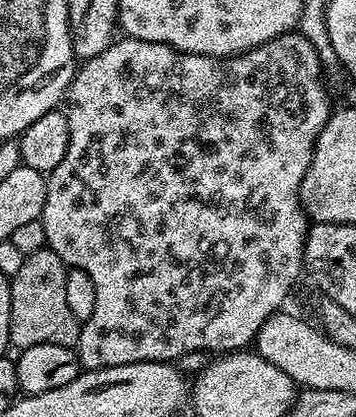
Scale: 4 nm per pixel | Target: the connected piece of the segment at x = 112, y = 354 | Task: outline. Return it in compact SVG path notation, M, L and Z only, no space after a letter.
M300 32L281 34L279 38L268 40L256 48L244 51L243 54L235 54L232 58L213 58L212 56L200 56L199 54L185 54L179 50L173 50L171 46L122 36L111 42L108 48L104 48L104 52L100 52L100 56L92 56L85 59L75 69L74 79L70 81L70 87L66 90L64 99L64 113L68 120L68 132L70 133L68 136L68 152L64 152L64 160L60 160L60 164L56 164L56 168L50 171L47 177L46 199L44 200L40 221L44 224L47 247L54 250L56 256L60 256L60 260L65 262L67 267L88 272L88 276L92 276L92 284L96 288L96 308L92 311L90 319L81 323L78 331L76 353L78 355L79 367L83 371L103 370L104 368L112 368L120 364L136 364L137 362L173 363L175 360L178 360L174 358L182 358L185 354L194 354L197 350L218 350L214 352L240 350L249 347L257 339L264 320L268 320L273 314L279 313L283 309L282 301L289 296L290 289L298 282L298 277L303 277L304 274L302 249L306 243L308 217L302 209L301 200L298 198L301 181L304 178L304 174L308 172L310 163L312 163L317 137L320 136L321 129L324 128L325 122L332 113L330 98L326 95L326 90L322 87L321 80L318 79L320 76L323 77L323 74L322 62L316 56L316 48L312 48L310 41Z

